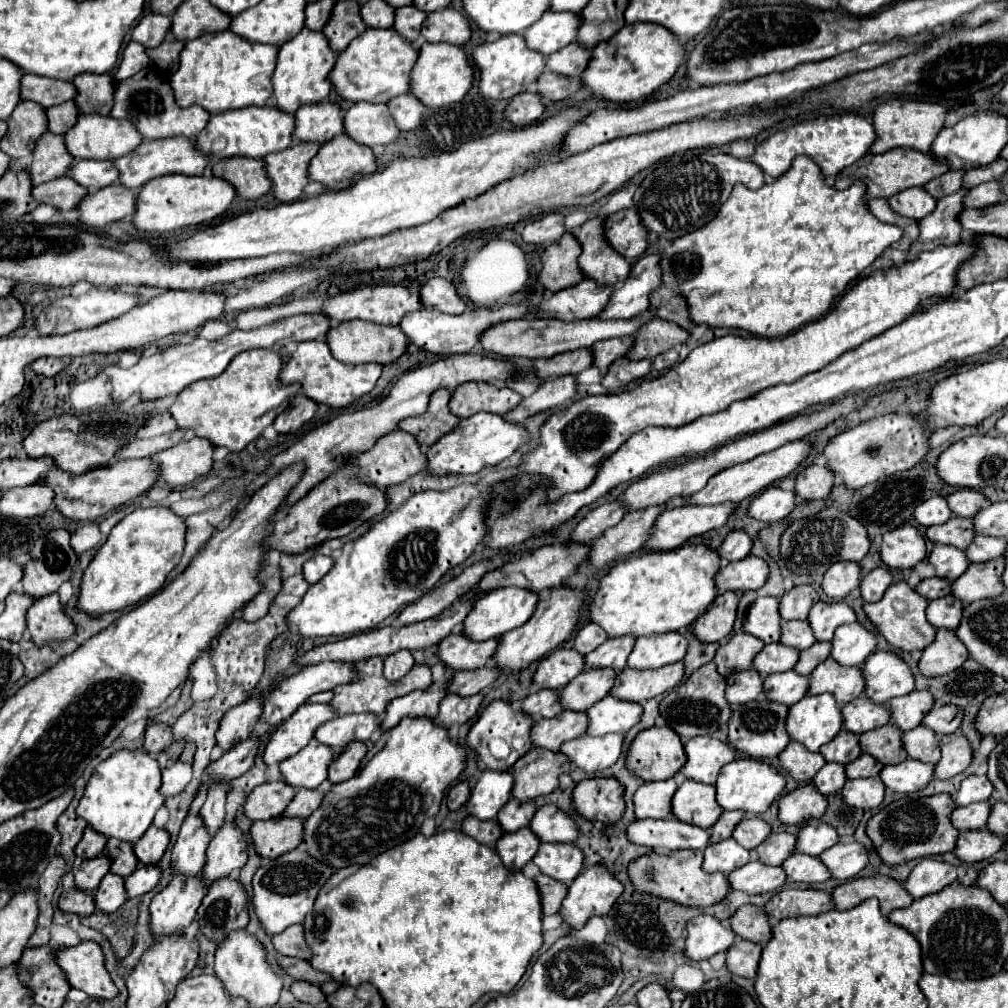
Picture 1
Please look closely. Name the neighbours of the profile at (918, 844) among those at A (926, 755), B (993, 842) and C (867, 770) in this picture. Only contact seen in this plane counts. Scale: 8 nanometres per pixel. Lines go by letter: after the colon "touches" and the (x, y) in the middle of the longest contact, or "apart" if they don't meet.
A: apart
B: touches (956, 840)
C: apart

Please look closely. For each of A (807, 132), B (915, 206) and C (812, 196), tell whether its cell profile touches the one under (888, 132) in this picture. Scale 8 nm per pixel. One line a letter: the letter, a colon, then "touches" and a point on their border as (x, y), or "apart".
A: touches (874, 135)
B: apart
C: apart

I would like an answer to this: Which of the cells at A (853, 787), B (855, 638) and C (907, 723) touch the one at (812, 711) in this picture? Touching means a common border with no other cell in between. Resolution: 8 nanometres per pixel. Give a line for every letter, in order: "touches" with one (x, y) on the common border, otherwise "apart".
A: apart
B: apart
C: apart

